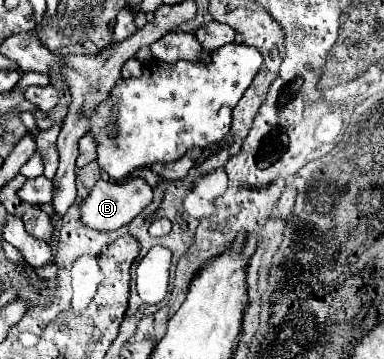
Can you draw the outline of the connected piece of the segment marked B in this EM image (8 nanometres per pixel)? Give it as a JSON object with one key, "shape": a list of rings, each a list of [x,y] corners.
{"shape":[[[131,177],[129,181],[123,181],[121,185],[117,181],[99,179],[93,191],[87,195],[87,199],[81,205],[81,219],[93,229],[115,231],[123,225],[129,225],[151,203],[151,199],[153,199],[153,189],[143,177]]]}

